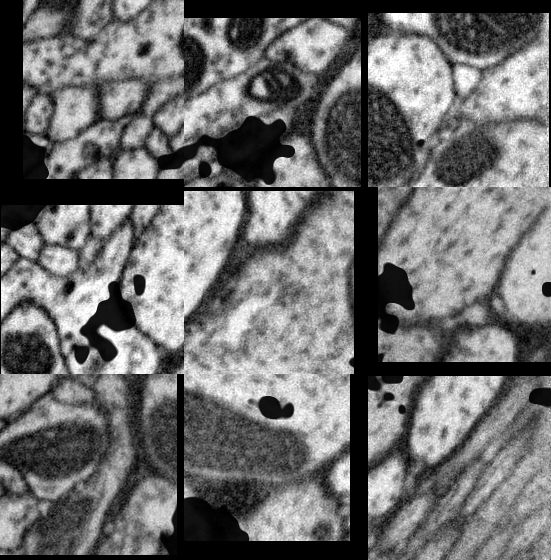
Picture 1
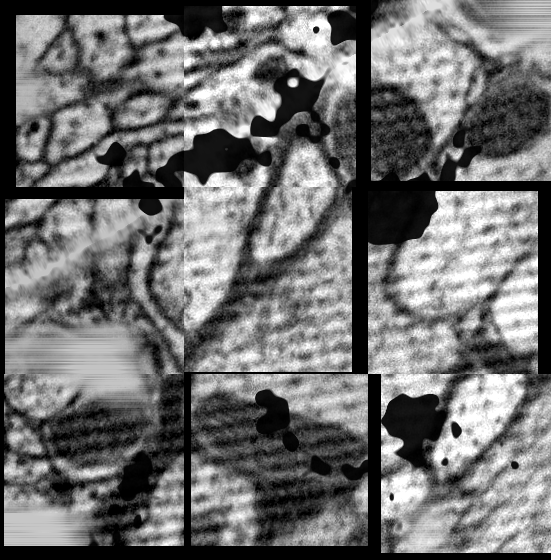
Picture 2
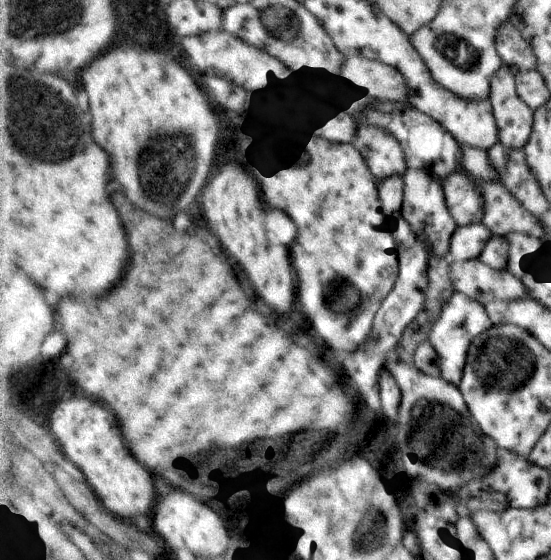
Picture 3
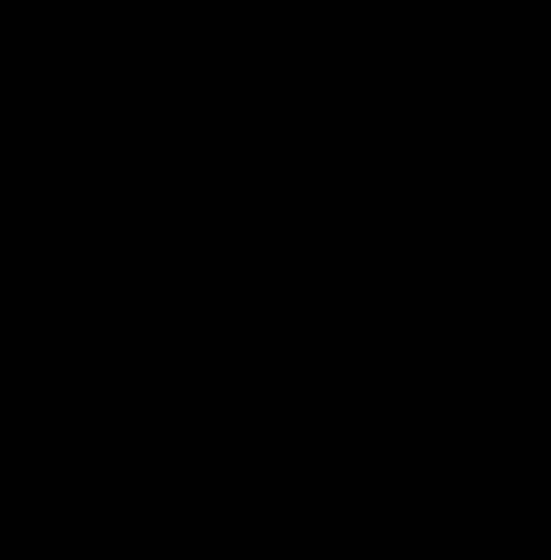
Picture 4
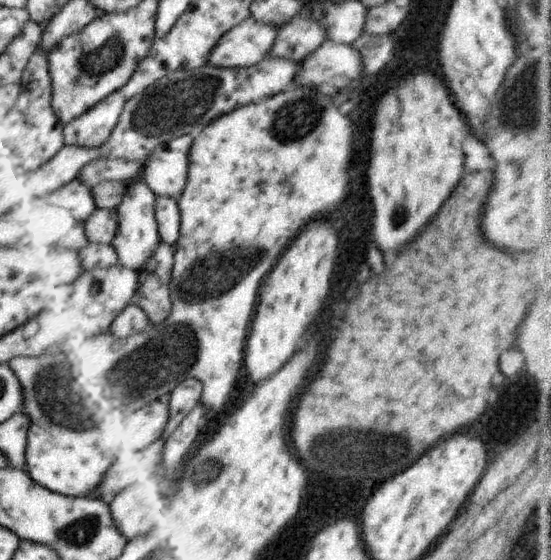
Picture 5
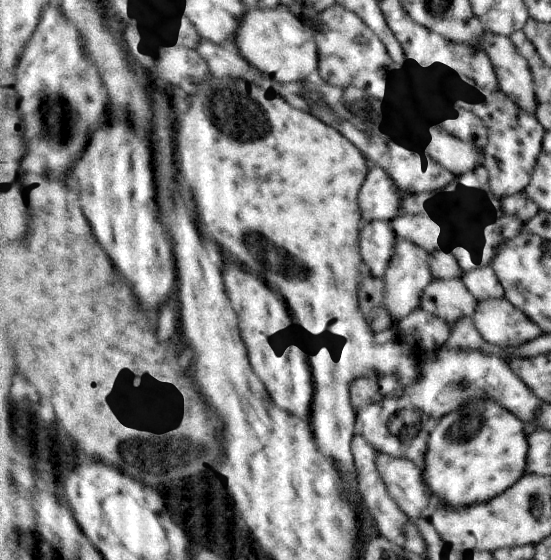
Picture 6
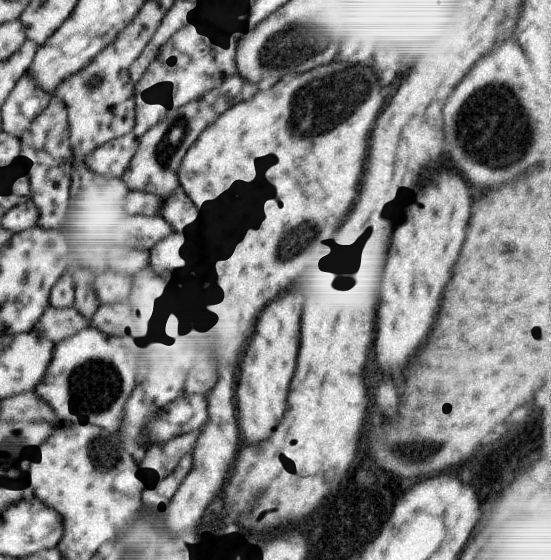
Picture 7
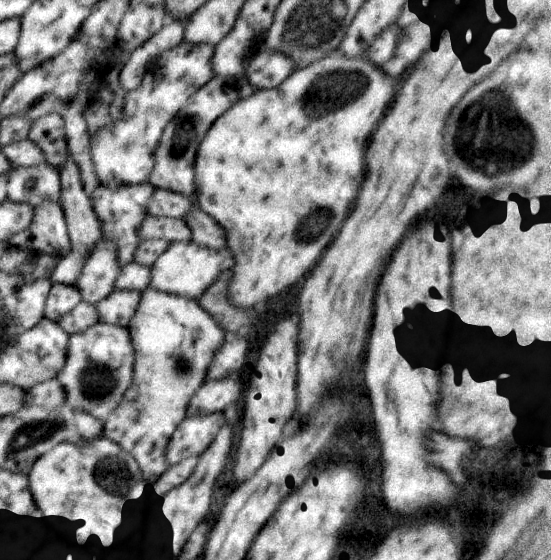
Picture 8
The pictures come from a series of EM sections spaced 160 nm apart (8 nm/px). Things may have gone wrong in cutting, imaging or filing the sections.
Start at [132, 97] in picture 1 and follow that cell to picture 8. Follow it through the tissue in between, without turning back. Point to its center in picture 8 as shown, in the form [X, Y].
[310, 24]

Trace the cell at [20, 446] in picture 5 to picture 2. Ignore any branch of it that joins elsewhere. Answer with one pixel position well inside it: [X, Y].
[20, 438]

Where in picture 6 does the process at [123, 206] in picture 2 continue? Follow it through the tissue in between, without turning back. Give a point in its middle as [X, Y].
[406, 275]

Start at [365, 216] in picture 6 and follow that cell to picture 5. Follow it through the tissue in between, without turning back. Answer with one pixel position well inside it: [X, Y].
[165, 171]

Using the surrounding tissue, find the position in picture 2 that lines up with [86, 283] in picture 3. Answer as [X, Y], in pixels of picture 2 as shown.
[461, 282]

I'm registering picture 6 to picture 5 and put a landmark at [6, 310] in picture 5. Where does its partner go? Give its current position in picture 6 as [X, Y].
[549, 300]

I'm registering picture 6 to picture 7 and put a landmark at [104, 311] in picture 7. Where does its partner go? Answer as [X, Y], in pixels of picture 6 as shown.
[446, 311]

